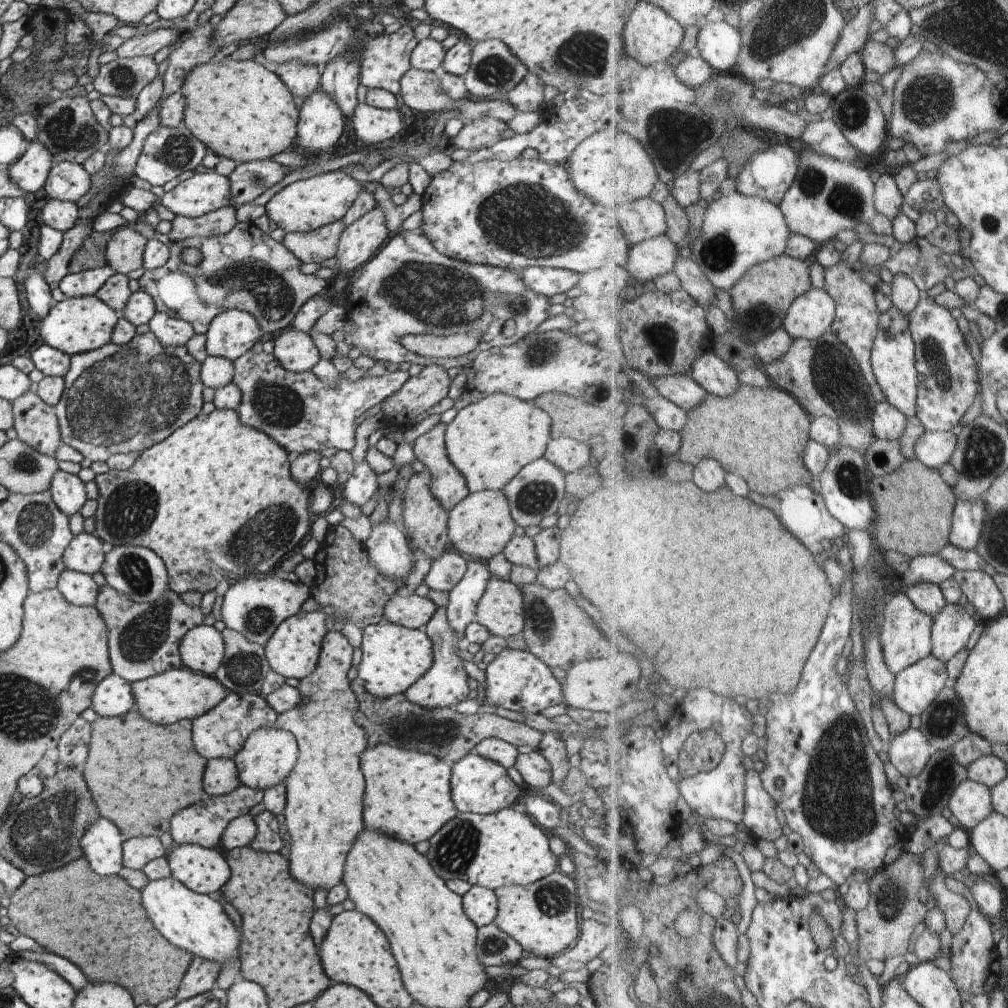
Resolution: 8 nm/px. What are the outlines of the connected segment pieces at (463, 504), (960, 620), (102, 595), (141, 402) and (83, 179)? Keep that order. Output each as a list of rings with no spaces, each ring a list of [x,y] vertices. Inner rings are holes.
[[[503,490],[469,493],[449,512],[447,520],[449,547],[466,558],[491,559],[503,552],[503,548],[514,536],[516,526]]]
[[[950,603],[940,615],[933,630],[933,654],[948,662],[964,650],[983,620],[976,620],[962,604]]]
[[[108,583],[99,587],[95,607],[105,620],[109,657],[114,674],[129,683],[183,666],[179,651],[181,638],[191,628],[202,625],[202,608],[190,606],[181,595],[166,589],[156,603],[135,603]]]
[[[152,332],[144,334],[135,334],[134,338],[125,345],[106,343],[104,346],[90,352],[83,352],[71,356],[68,372],[63,376],[65,380],[64,394],[60,402],[55,406],[55,413],[59,420],[62,443],[66,443],[75,448],[82,456],[89,458],[92,462],[97,460],[106,461],[112,454],[129,452],[142,452],[154,444],[162,442],[167,436],[170,436],[175,430],[189,423],[195,416],[201,413],[203,407],[202,389],[203,382],[200,378],[201,364],[188,352],[184,345],[165,347],[161,340]]]
[[[62,161],[50,169],[43,187],[52,199],[76,202],[91,189],[91,175],[80,163]]]

